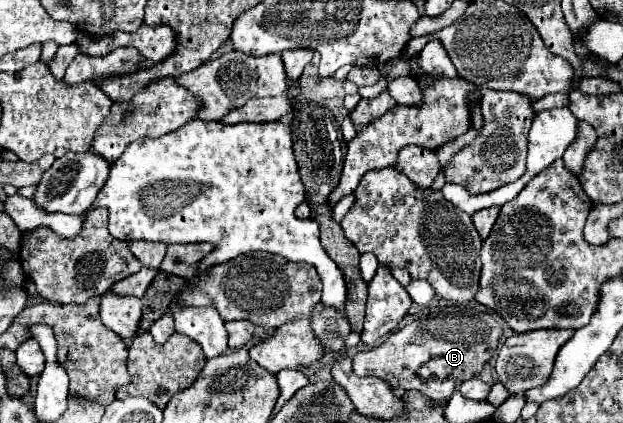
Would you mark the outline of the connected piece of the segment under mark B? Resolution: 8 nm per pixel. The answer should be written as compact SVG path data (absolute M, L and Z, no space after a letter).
M477 301L439 305L407 323L379 347L359 351L353 357L353 373L359 377L377 377L395 391L415 389L429 399L431 407L439 407L451 399L457 381L473 379L483 371L501 335L503 329L497 319Z

